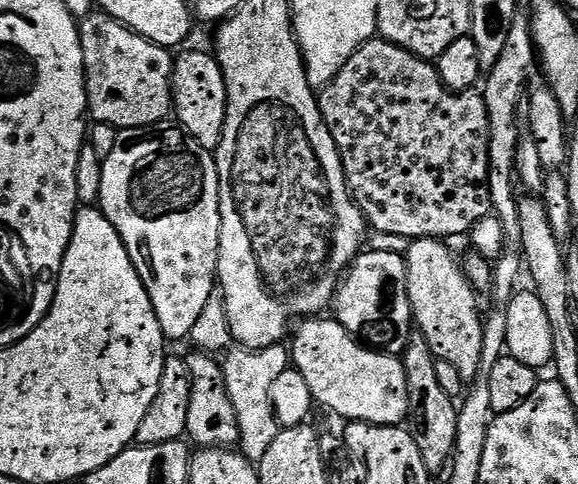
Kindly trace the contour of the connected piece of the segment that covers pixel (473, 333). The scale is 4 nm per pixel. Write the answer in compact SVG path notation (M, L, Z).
M423 237L411 240L409 245L410 250L405 250L404 256L413 324L417 332L418 329L422 332L421 340L433 351L435 358L449 363L463 383L471 383L480 370L484 346L484 317L478 314L479 294L466 278L460 261L450 254L445 240Z

